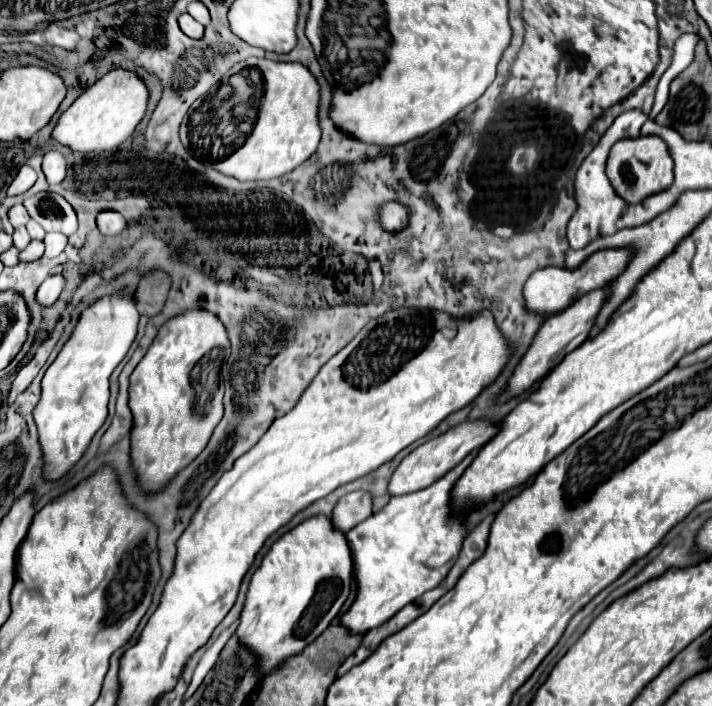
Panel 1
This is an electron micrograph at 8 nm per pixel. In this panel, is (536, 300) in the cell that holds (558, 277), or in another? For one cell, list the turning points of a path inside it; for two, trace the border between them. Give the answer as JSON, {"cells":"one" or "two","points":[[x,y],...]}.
{"cells":"one","points":[[536,294]]}

